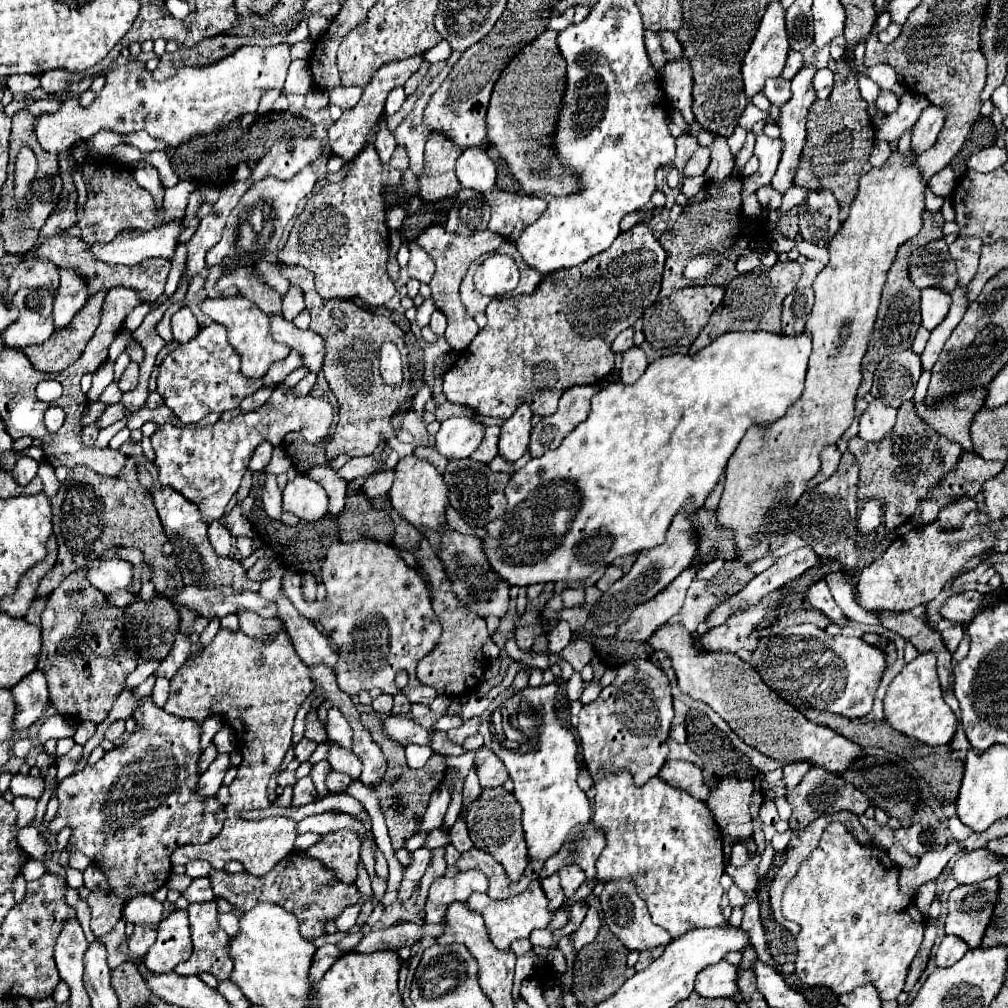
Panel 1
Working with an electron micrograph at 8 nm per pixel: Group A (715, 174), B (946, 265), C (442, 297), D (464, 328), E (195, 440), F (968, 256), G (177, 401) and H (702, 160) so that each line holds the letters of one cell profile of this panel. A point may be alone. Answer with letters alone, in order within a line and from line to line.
A
B
C D
E
F
G
H

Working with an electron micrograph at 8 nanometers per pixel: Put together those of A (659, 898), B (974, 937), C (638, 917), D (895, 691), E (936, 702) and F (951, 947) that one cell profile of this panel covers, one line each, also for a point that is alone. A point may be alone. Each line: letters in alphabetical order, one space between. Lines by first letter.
A
B
C
D E
F

